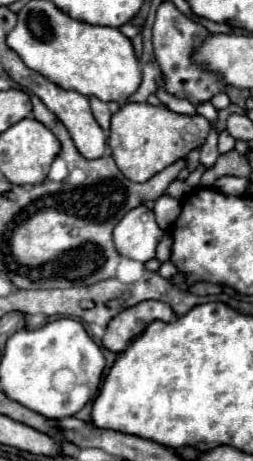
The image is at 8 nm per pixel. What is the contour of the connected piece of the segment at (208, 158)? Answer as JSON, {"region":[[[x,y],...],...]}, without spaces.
{"region":[[[211,130],[207,140],[205,140],[205,144],[201,146],[201,158],[199,158],[199,162],[205,166],[205,170],[209,170],[215,164],[217,156],[219,156],[219,150],[217,150],[217,132]]]}

